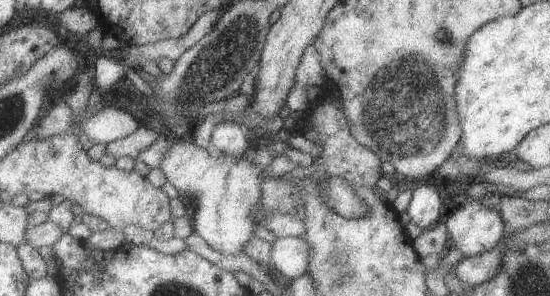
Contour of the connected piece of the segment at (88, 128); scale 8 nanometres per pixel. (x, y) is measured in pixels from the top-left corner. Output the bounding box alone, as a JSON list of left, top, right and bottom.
[80,106,141,144]

